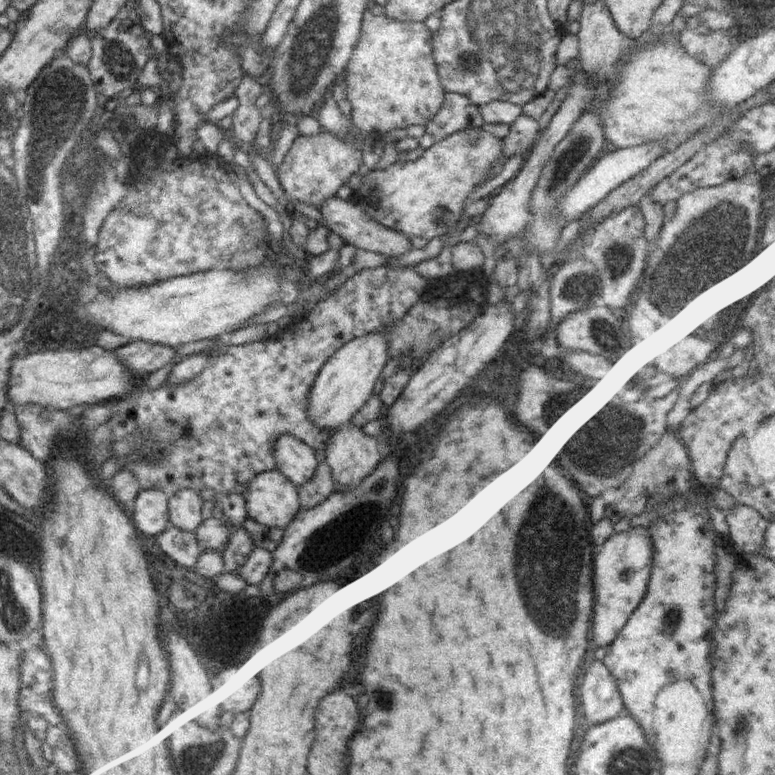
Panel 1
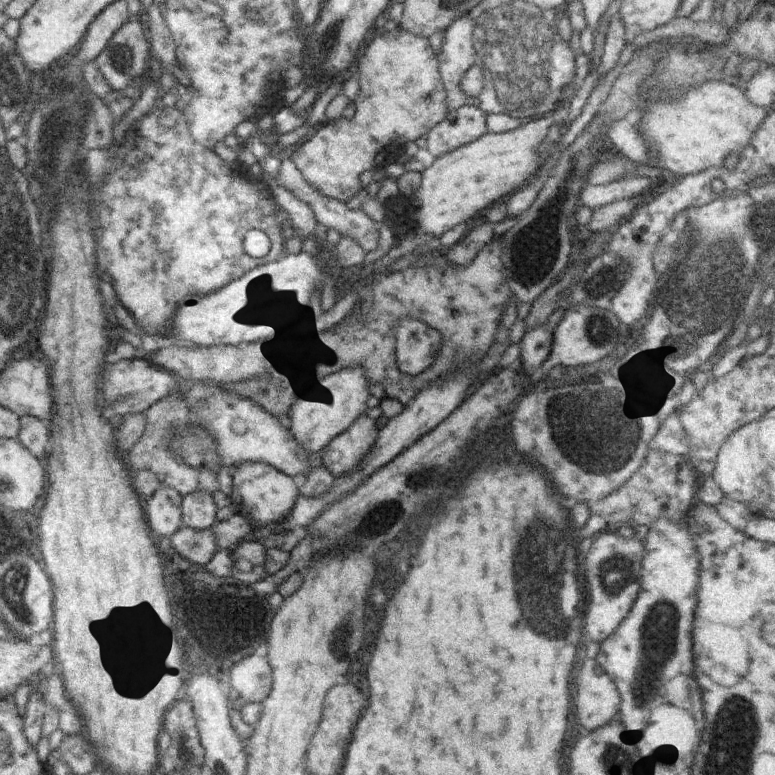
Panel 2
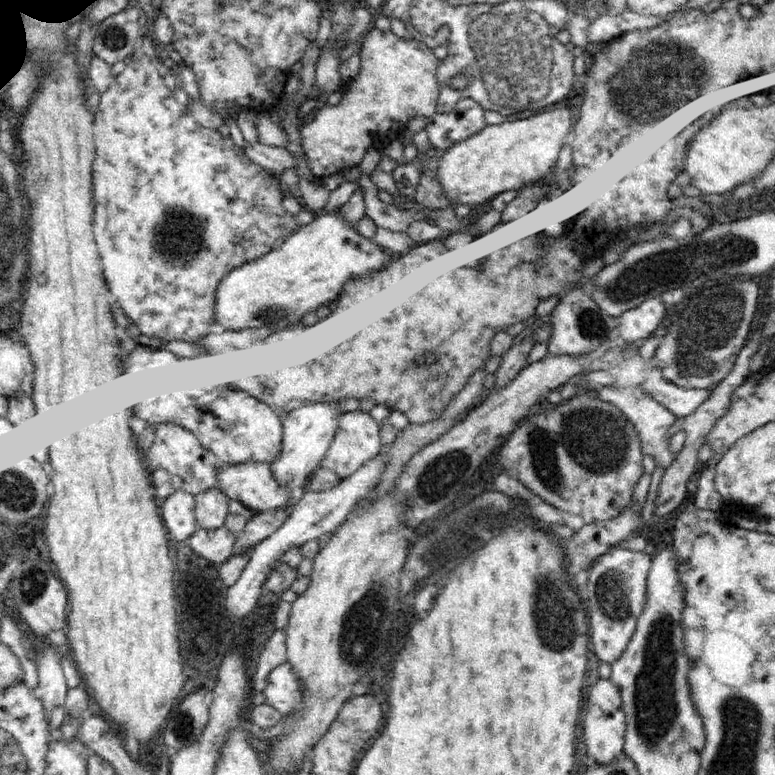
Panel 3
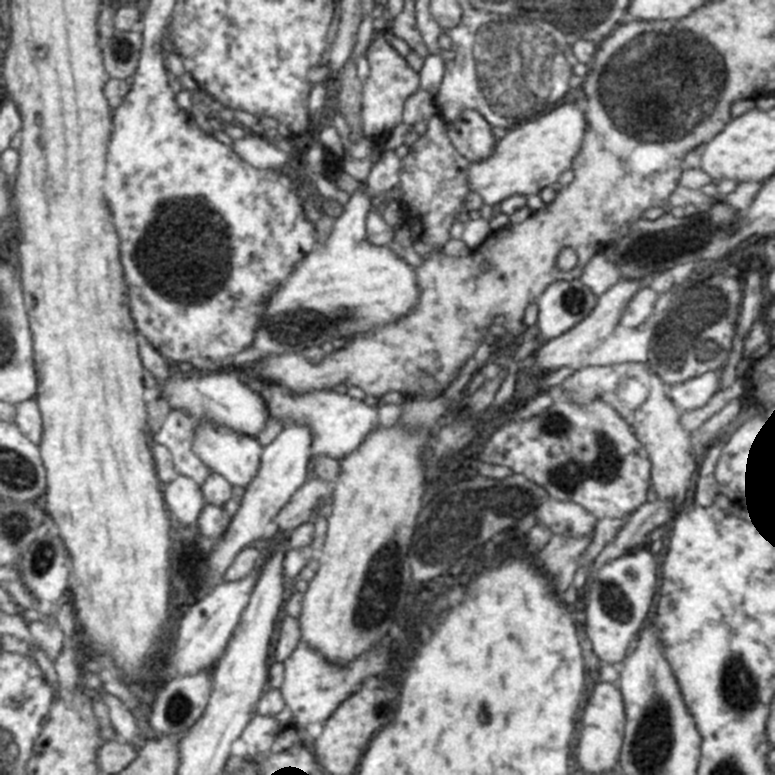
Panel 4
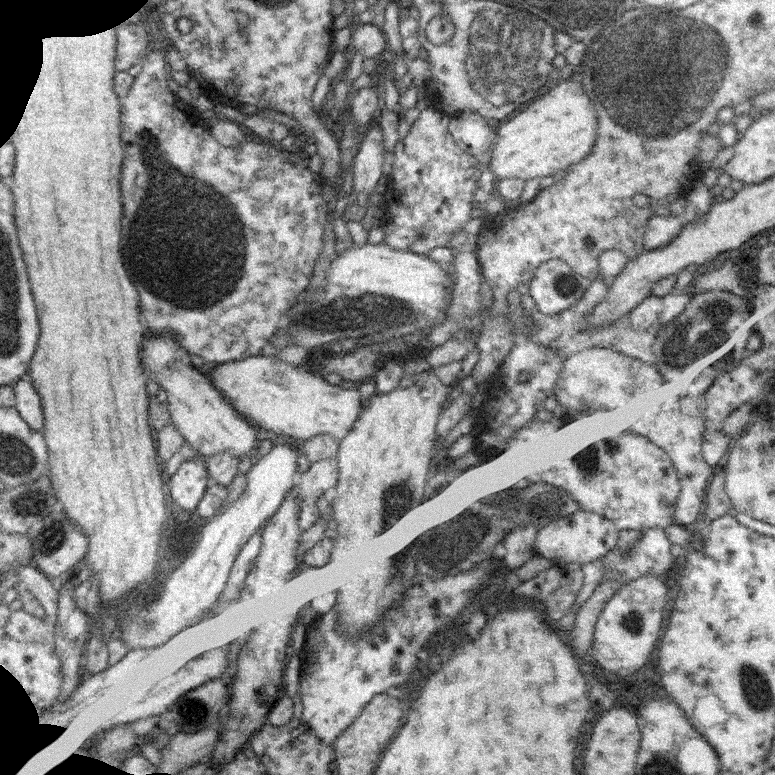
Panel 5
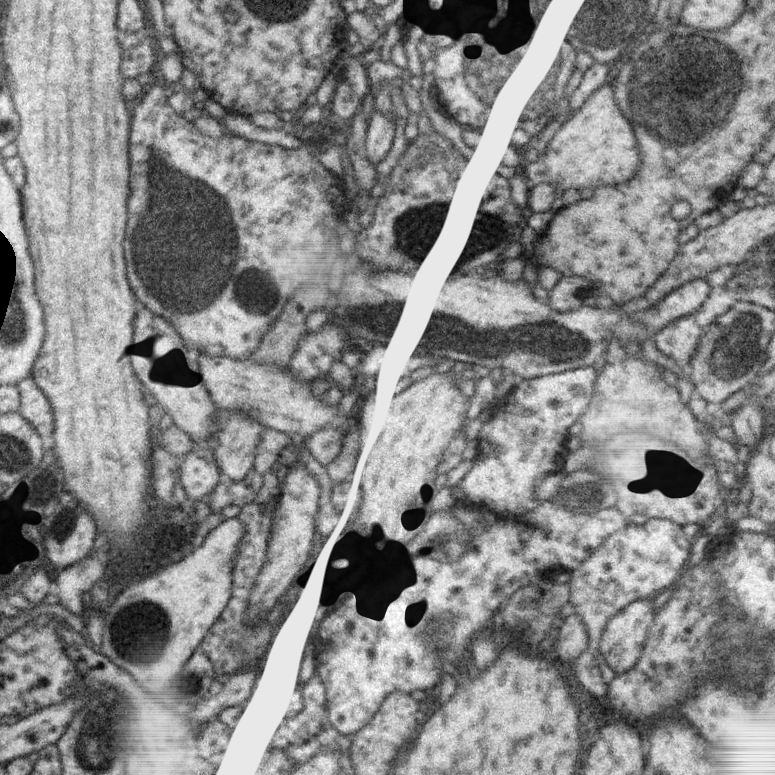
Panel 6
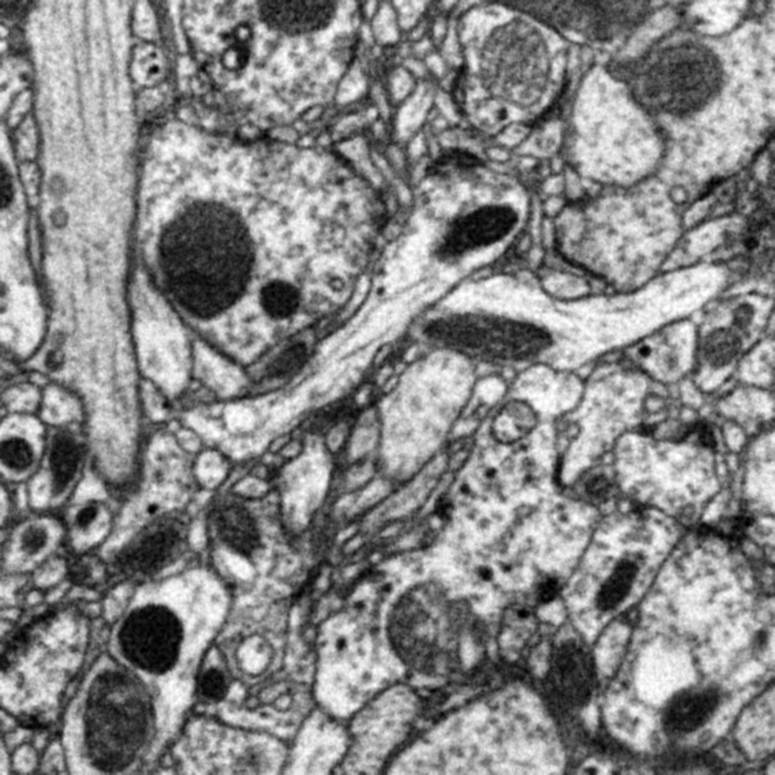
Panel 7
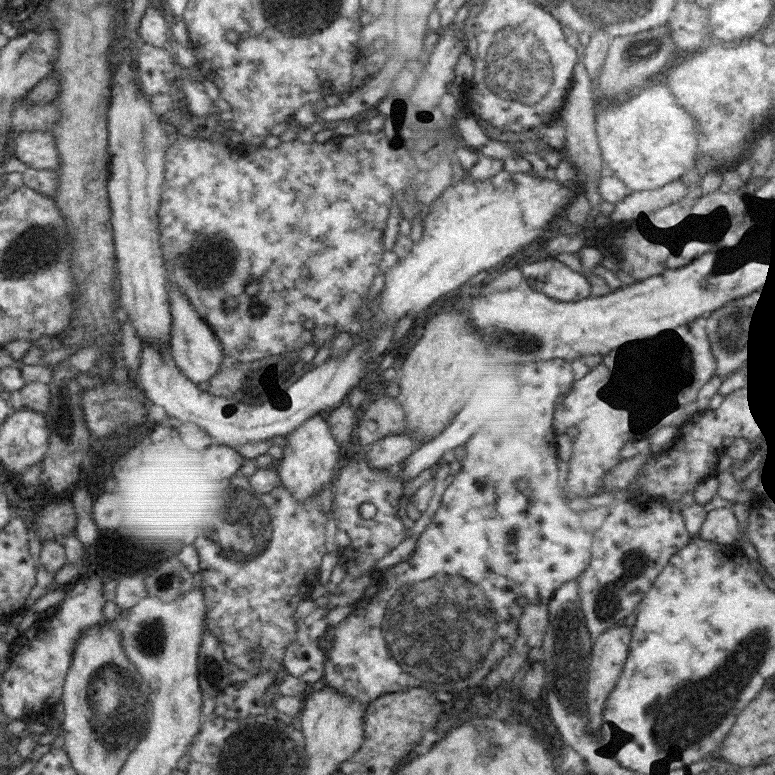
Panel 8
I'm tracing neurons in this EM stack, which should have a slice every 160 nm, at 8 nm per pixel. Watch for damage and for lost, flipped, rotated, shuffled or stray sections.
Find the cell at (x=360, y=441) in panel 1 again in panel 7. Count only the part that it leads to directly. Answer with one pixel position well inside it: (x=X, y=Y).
(x=229, y=380)

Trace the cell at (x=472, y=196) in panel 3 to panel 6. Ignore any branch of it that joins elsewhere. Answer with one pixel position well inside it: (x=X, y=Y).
(x=598, y=148)

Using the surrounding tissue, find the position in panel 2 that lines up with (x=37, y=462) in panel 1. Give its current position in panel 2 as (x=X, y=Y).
(x=47, y=475)

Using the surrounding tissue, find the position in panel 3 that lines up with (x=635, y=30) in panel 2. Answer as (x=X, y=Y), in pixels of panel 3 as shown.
(x=633, y=26)

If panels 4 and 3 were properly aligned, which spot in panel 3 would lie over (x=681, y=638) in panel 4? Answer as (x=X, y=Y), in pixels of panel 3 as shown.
(x=685, y=646)

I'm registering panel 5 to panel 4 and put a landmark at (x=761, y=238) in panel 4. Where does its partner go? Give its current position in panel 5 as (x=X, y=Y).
(x=760, y=236)

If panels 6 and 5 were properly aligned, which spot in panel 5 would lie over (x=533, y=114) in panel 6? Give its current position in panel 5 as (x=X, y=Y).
(x=513, y=97)

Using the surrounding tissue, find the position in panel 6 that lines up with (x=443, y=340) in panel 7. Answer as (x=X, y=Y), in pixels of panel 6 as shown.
(x=451, y=343)

